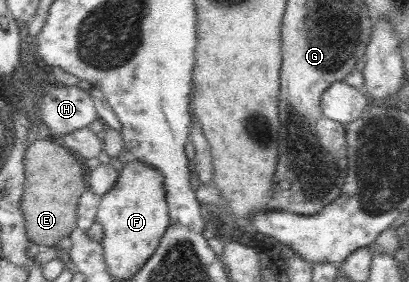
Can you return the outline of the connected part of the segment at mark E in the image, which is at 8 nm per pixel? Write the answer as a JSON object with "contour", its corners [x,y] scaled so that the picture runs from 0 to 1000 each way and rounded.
{"contour":[[[93,489],[64,521],[56,560],[61,649],[46,748],[61,777],[61,830],[76,862],[100,879],[134,879],[164,858],[188,801],[188,727],[210,677],[203,574],[159,518],[127,489]]]}

